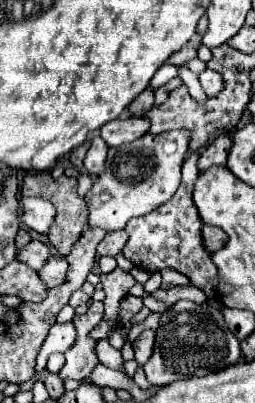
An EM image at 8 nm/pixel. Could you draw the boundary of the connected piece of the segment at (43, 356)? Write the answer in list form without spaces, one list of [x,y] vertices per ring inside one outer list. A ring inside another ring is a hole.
[[[72,322],[68,324],[54,324],[46,336],[46,342],[38,354],[38,362],[36,362],[36,370],[40,372],[46,366],[46,360],[50,354],[54,352],[66,352],[76,340],[76,330],[72,326]]]

